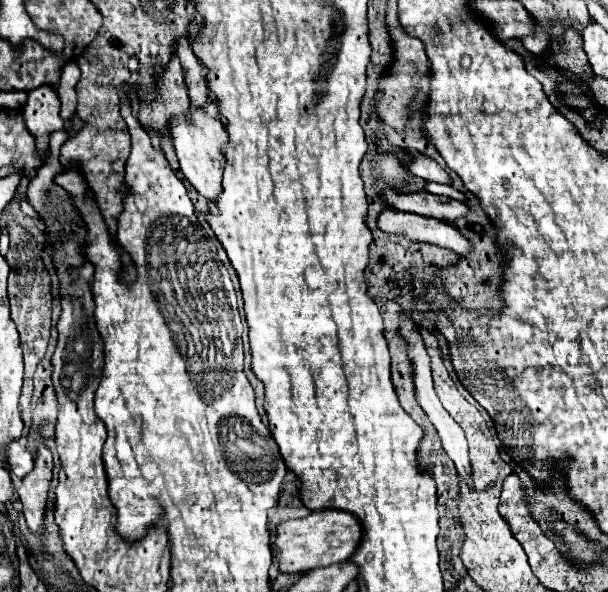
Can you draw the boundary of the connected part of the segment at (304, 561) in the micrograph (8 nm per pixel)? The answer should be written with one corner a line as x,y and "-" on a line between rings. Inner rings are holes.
341,510
313,512
301,520
287,520
277,524
277,536
271,538
271,550
279,552
279,572
283,574
303,574
315,568
325,568
331,564
345,562
361,540
359,520

